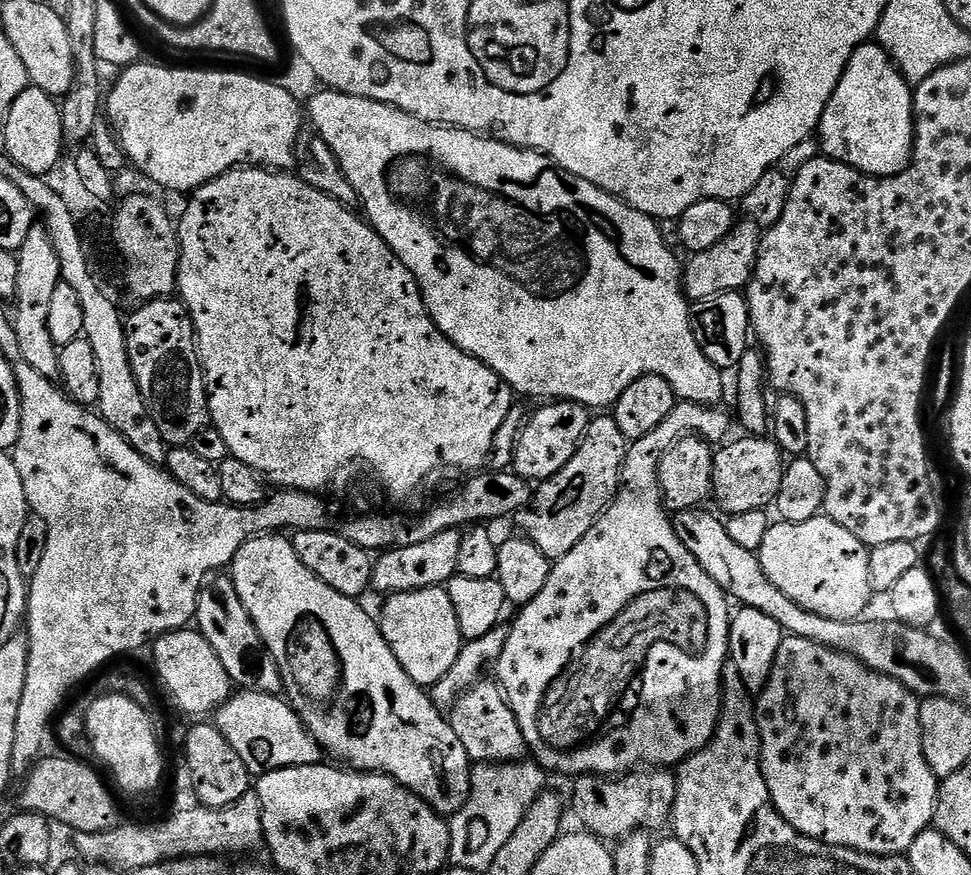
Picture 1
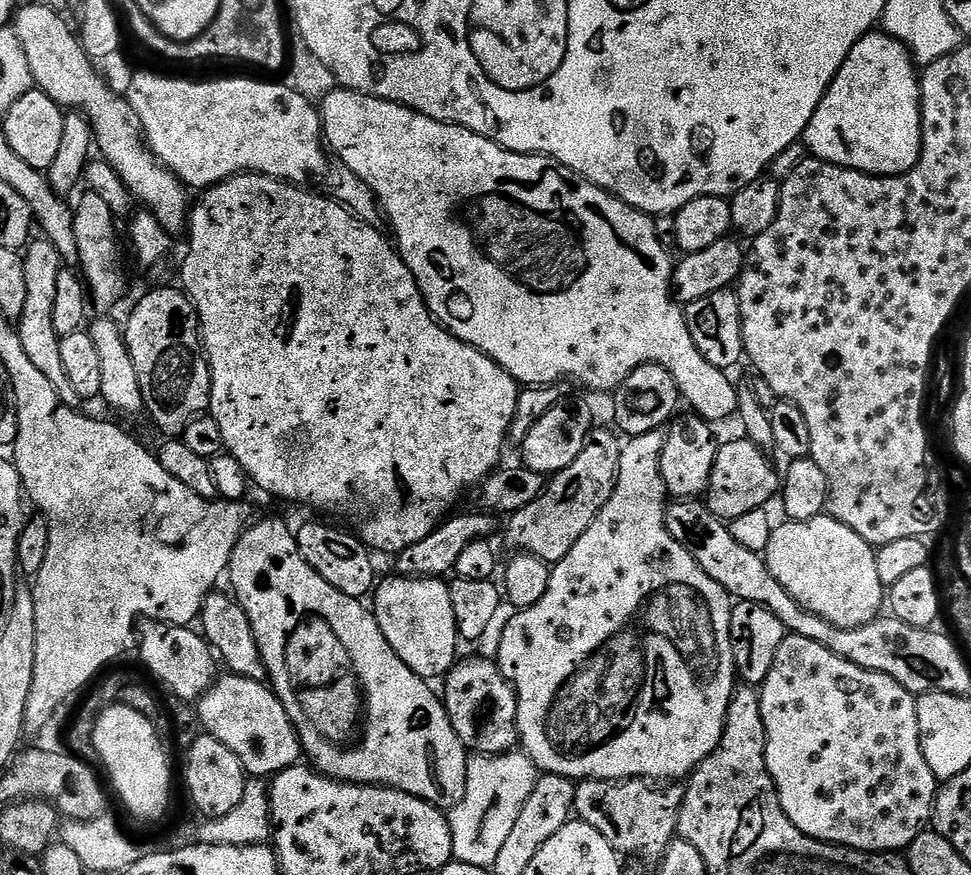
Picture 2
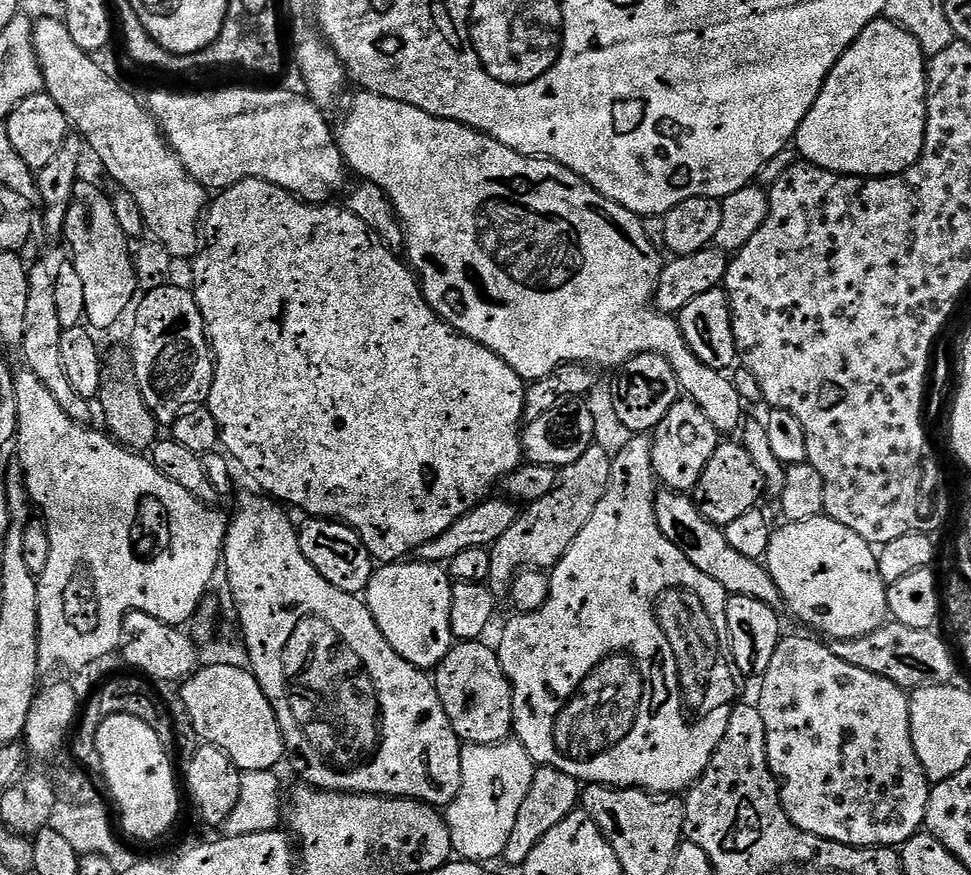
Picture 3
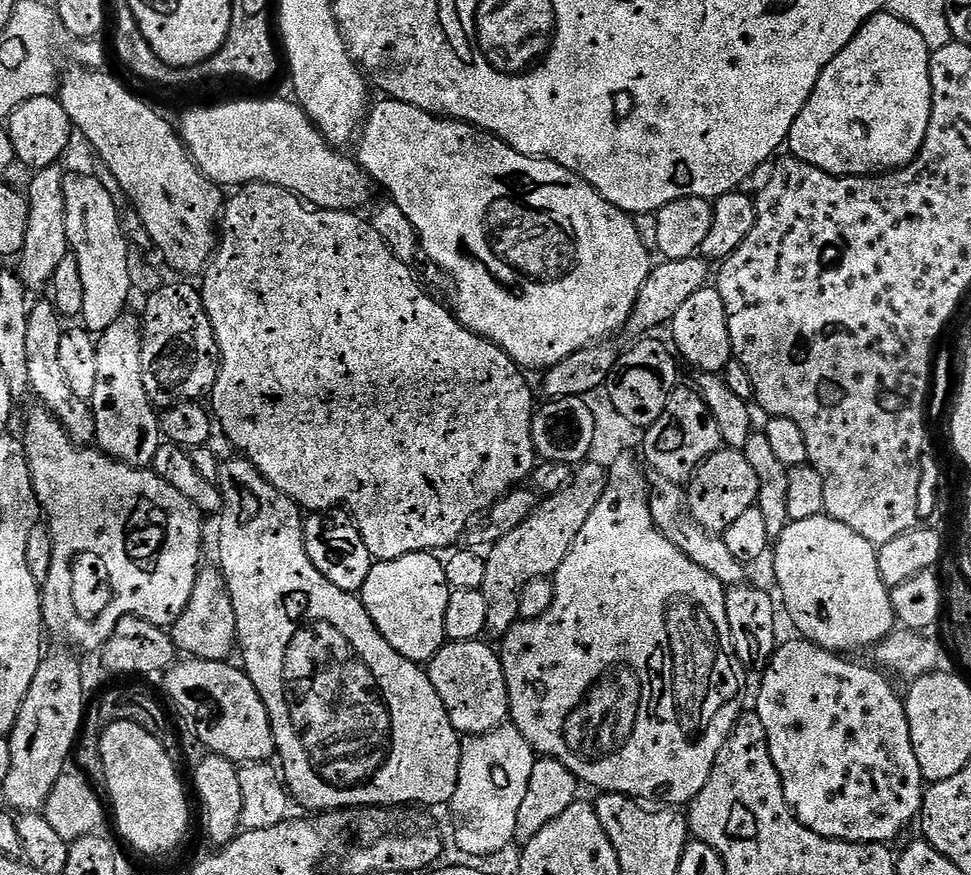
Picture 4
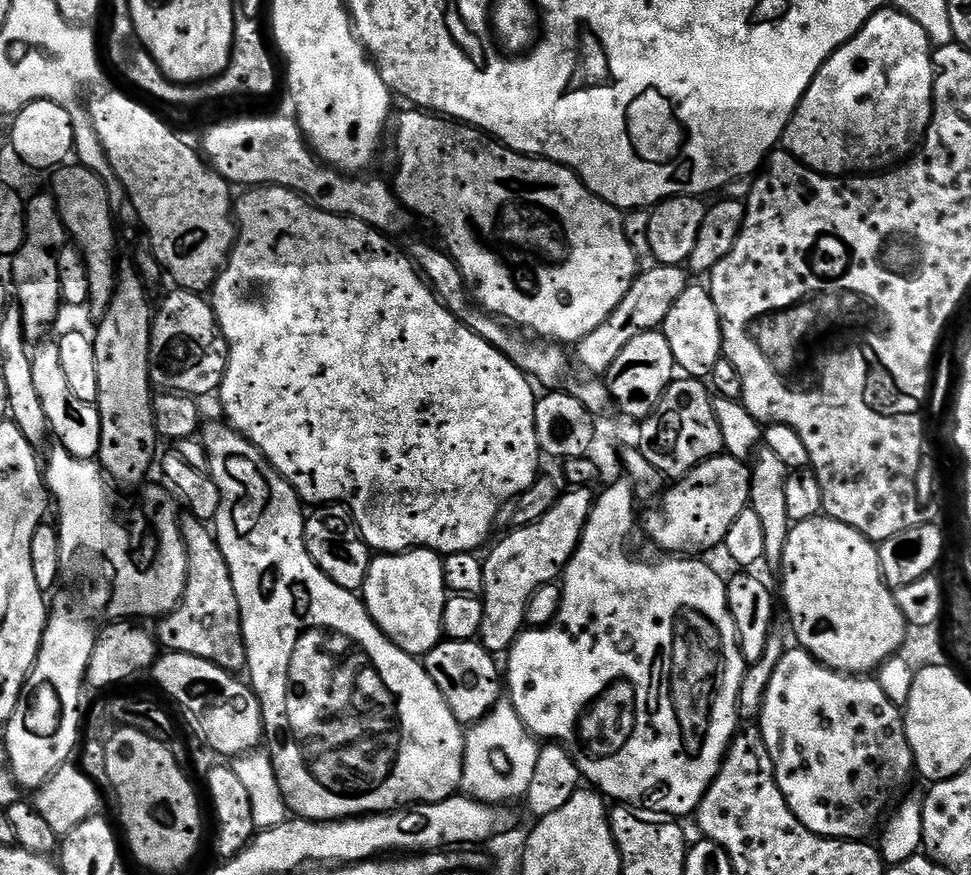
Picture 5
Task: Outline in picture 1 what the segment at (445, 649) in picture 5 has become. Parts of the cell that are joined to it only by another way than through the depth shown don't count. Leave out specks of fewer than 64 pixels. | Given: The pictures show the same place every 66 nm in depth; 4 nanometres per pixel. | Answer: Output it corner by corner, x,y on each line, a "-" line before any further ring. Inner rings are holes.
485,678
463,692
450,710
450,723
454,734
458,734
458,742
466,746
469,761
476,764
510,764
525,755
526,745
518,718
508,705
504,689
491,679

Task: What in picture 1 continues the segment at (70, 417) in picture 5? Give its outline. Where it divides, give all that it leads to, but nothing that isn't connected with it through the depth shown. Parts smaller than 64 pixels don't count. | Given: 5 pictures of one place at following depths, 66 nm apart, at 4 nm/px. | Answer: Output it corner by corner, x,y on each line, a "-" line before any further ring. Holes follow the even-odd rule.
34,226
30,234
26,234
26,242
22,242
19,252
15,253
18,262
18,286
14,297
16,304
16,316
14,312
14,323
18,334
18,350
22,350
22,358
42,374
42,378
56,382
60,378
60,349
57,348
54,338
50,338
50,326
46,324
46,317
50,314
50,301
54,295
54,286
61,284
60,263
58,254
52,245
52,239
43,226

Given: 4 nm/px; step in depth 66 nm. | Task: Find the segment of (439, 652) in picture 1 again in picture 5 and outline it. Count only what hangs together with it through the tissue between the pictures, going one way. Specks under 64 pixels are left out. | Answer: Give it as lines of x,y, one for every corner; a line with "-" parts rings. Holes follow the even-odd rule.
414,548
407,552
376,554
364,579
362,599
368,608
372,621
389,636
406,654
417,658
428,655
434,646
445,639
442,614
449,598
448,587
444,581
444,561
441,553
431,552
429,548

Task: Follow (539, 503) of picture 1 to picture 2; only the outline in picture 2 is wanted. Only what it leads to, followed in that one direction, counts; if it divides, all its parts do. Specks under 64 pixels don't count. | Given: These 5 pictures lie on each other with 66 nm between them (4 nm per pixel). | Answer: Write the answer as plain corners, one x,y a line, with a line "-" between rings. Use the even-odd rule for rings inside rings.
599,428
589,432
588,441
582,454
578,454
578,458
574,458
574,462
570,462
570,466
555,473
545,483
544,493
537,500
530,502
530,506
512,513
507,521
507,524
509,523
508,540
516,547
517,553
537,556
545,564
555,566
562,558
566,558
566,554
570,554
574,542
578,542
578,538
582,538
582,534
586,534
586,530
594,522
594,518
602,510
602,506
606,506
616,485
616,476
620,473
618,462
622,444
619,439
616,441
617,433
615,431
612,433
607,432
604,428

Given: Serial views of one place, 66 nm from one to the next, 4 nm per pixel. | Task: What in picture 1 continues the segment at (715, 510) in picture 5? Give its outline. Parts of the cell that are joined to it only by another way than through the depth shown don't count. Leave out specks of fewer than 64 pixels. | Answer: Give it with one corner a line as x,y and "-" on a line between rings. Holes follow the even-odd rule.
751,434
741,437
741,440
729,439
723,445
725,448
721,452
719,449
712,458
712,496
721,508
719,511
728,516
746,514
746,510
767,509
782,486
786,467
785,453
775,440

